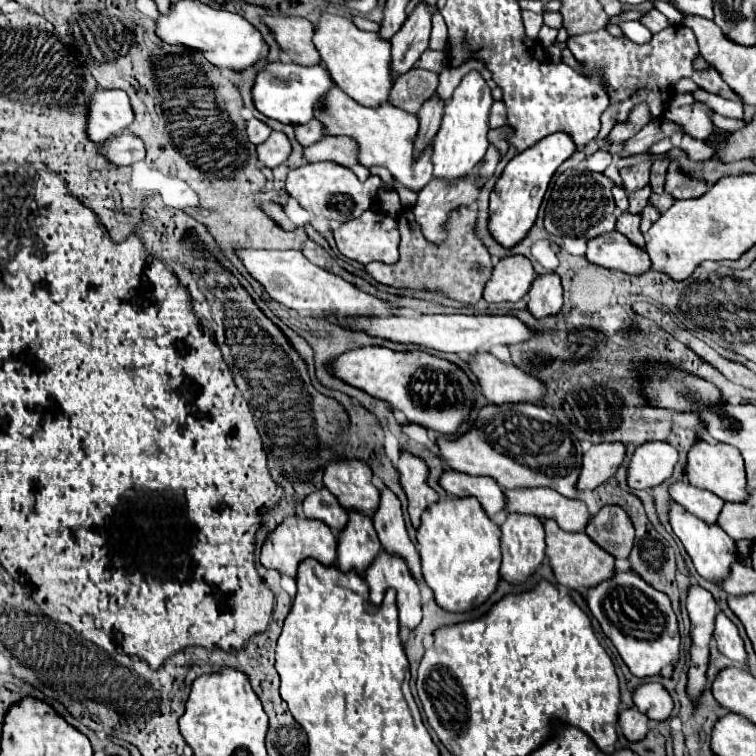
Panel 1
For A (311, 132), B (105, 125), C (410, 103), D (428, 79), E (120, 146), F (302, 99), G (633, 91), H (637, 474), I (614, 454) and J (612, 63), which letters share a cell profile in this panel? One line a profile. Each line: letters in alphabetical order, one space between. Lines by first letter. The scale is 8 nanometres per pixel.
A
B
C D
E
F
G J
H
I

